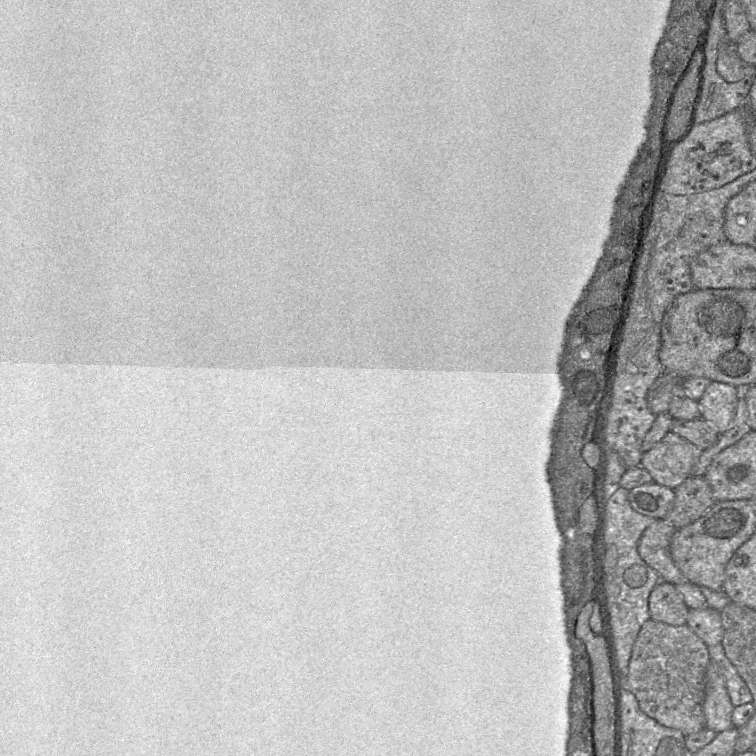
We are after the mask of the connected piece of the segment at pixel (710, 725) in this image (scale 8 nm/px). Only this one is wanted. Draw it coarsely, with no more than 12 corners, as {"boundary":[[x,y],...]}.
{"boundary":[[711,660],[706,673],[706,728],[733,728],[734,706],[723,669]]}

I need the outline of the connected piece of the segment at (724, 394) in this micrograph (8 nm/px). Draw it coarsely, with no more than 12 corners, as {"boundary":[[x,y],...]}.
{"boundary":[[711,381],[700,416],[719,434],[730,426],[742,394]]}

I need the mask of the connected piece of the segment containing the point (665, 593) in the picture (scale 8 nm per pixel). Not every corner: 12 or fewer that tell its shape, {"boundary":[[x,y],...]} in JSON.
{"boundary":[[660,581],[650,619],[685,625],[689,608],[676,585]]}

